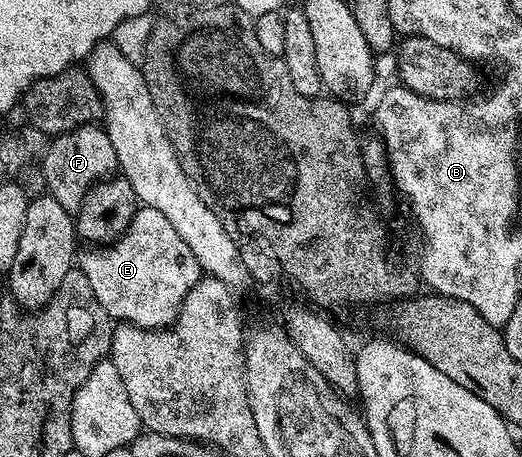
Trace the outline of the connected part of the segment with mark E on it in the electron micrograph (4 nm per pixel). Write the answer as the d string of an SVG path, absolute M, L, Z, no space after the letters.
M151 206L138 209L132 224L128 224L128 228L117 242L111 242L108 246L86 248L83 254L81 251L77 255L76 266L84 272L84 276L88 276L88 284L92 284L96 300L100 300L104 312L108 312L112 320L139 326L145 330L164 330L173 324L188 292L204 276L202 266L192 254L192 248L184 244L180 232L172 228L168 216L164 216L164 212L156 212L156 208Z

